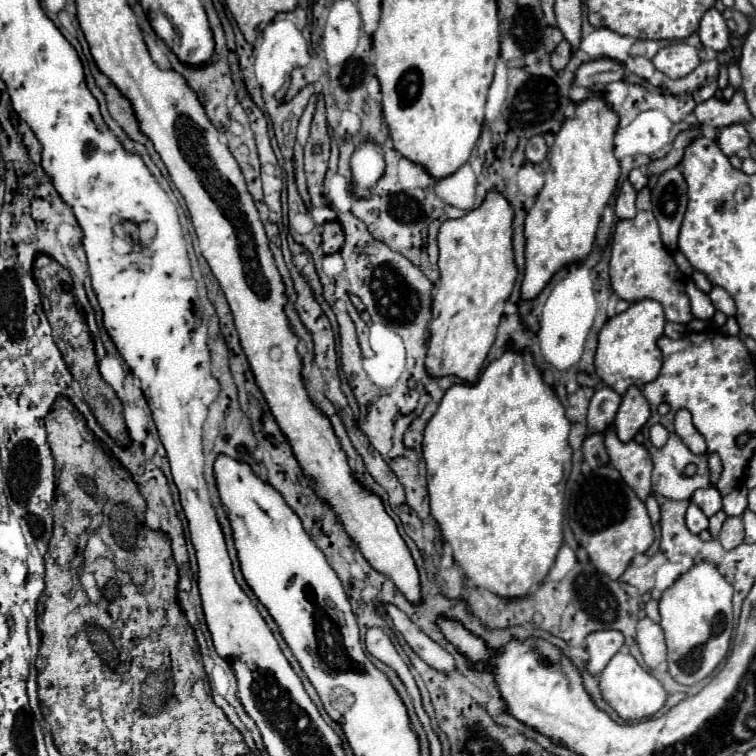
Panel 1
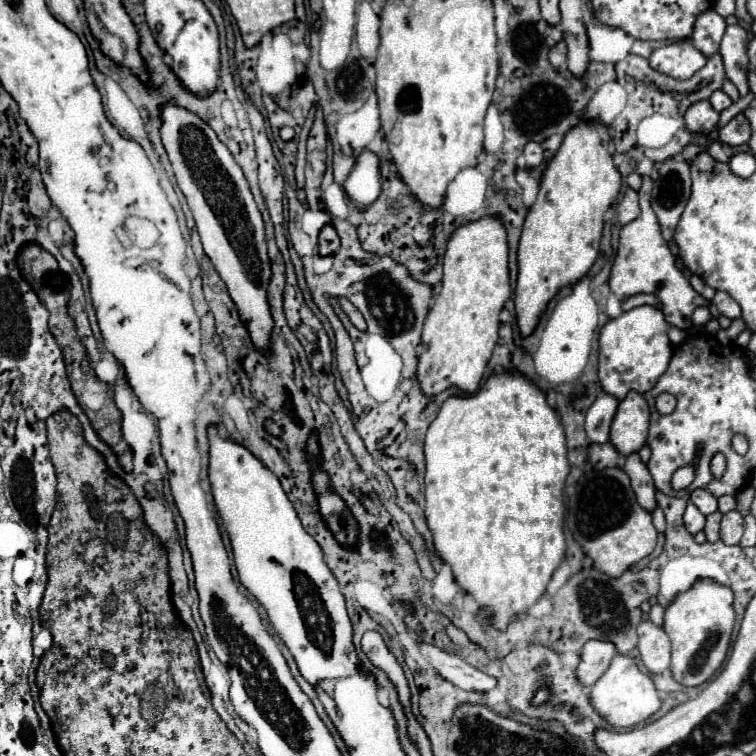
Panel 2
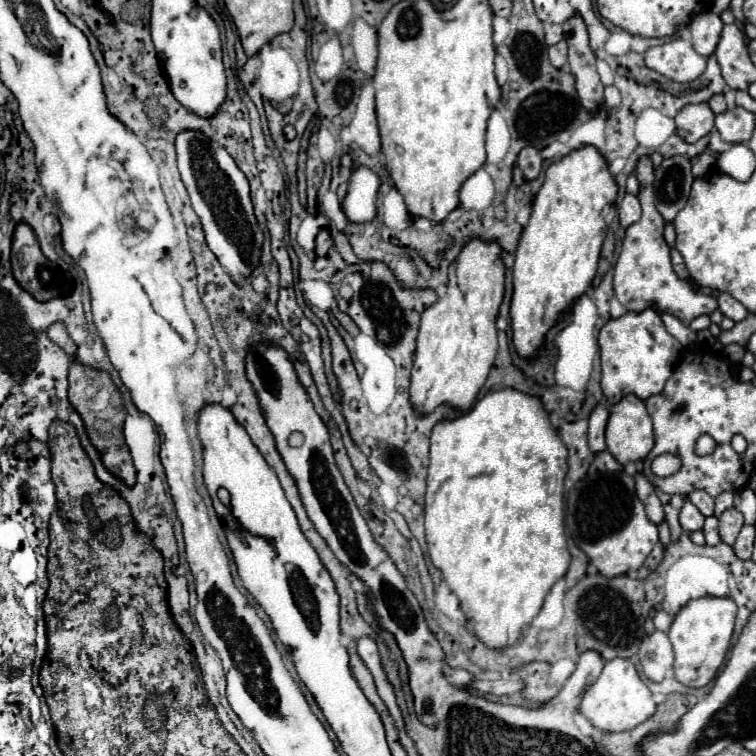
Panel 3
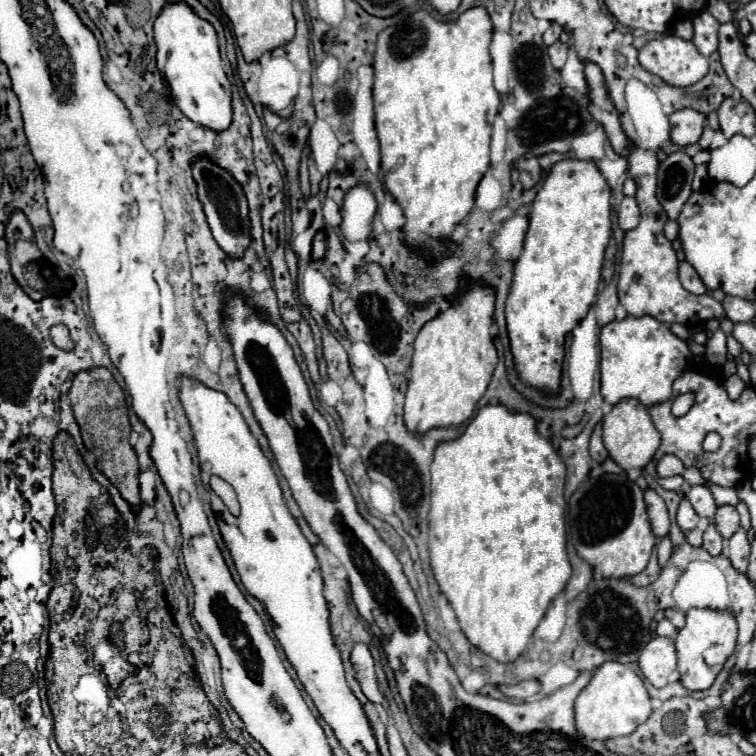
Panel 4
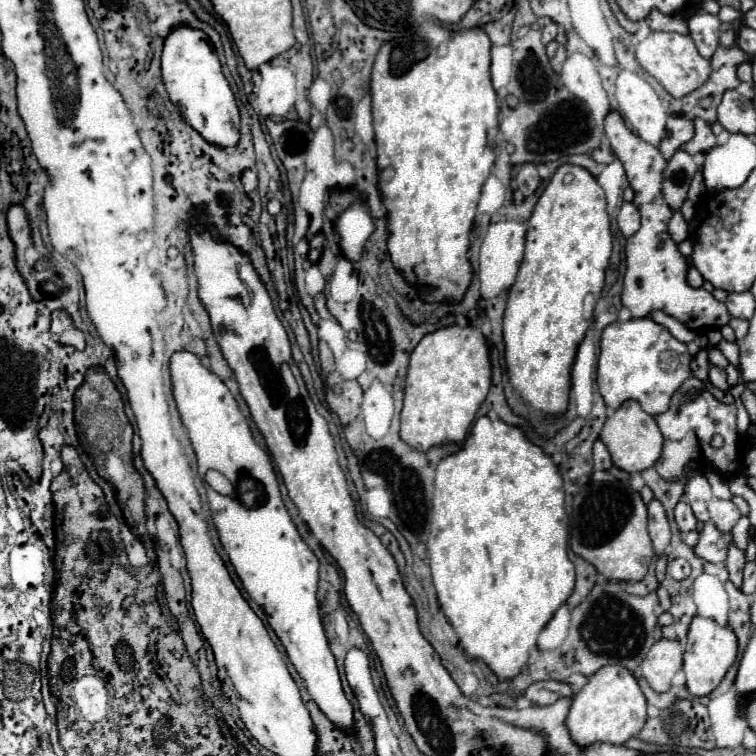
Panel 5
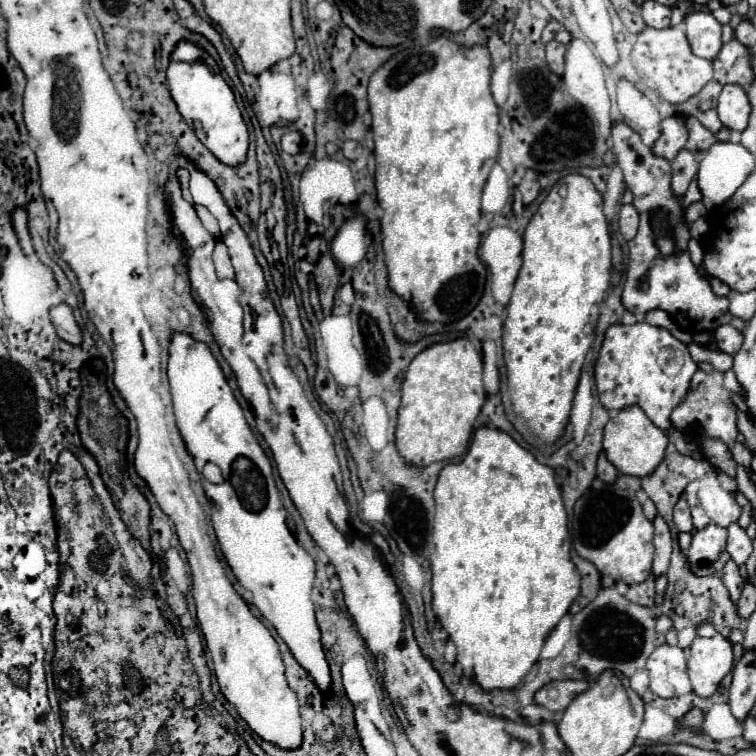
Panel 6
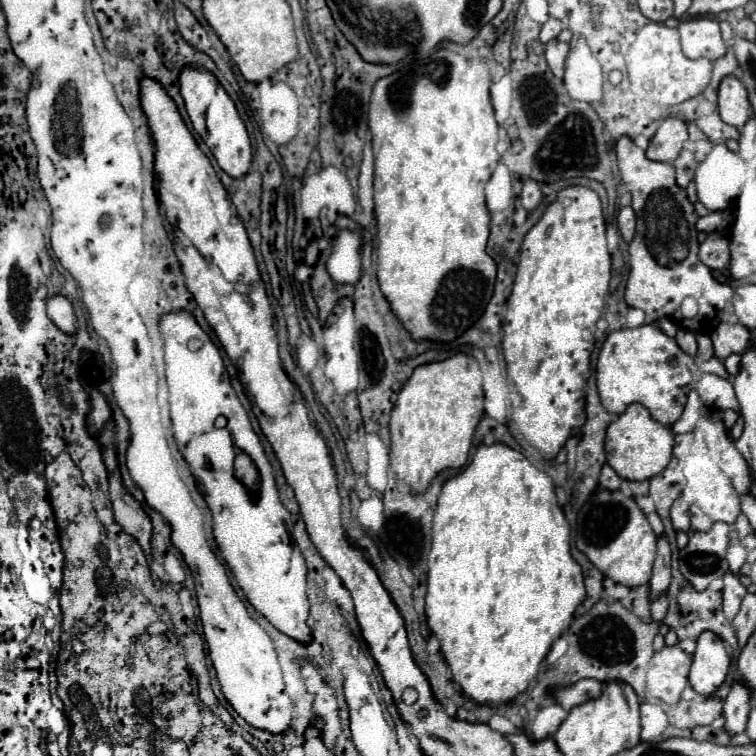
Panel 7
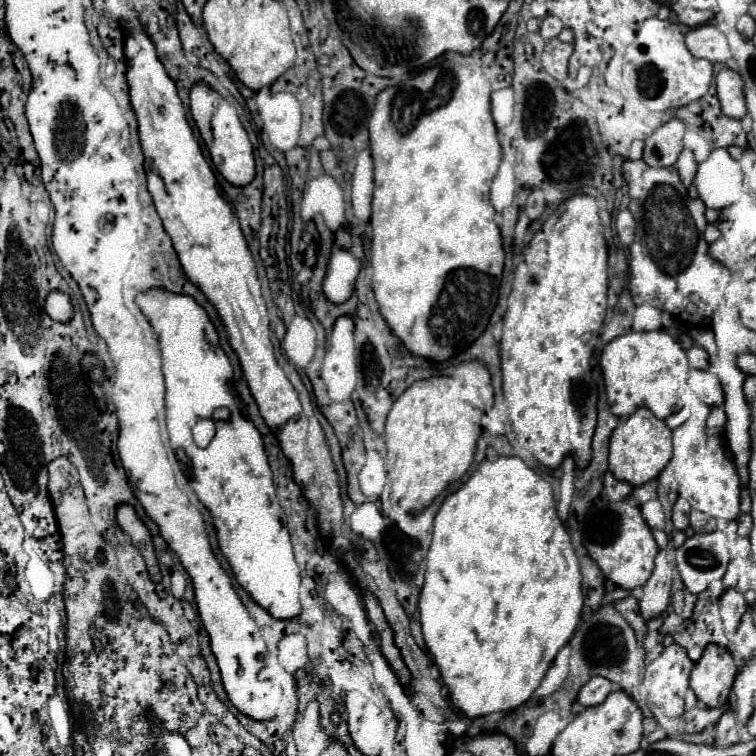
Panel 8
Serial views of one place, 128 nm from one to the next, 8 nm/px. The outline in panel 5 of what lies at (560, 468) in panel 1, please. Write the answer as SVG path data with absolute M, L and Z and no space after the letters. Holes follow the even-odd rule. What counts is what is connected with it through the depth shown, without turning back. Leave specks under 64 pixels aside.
M480 416L468 438L464 440L464 446L440 460L436 466L436 488L434 488L434 506L432 506L432 528L430 528L430 538L428 538L428 556L430 556L430 570L432 570L432 580L434 588L438 594L438 602L448 616L452 628L456 630L460 644L466 652L468 658L480 658L484 660L500 680L514 678L528 662L528 650L536 646L536 638L544 624L552 618L552 614L558 610L560 604L566 602L566 598L572 594L574 588L574 566L568 560L568 516L564 510L564 488L562 488L562 476L552 462L552 458L536 444L532 444L526 434L512 424L506 424L504 420Z

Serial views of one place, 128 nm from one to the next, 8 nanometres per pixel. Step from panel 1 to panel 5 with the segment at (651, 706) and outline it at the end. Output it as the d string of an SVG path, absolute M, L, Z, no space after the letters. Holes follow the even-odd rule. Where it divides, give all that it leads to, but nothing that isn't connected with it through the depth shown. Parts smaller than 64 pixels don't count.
M608 664L600 668L594 676L590 676L588 684L574 696L566 726L572 740L580 746L588 746L592 742L624 744L628 738L636 736L642 730L646 720L646 696L642 694L634 674L624 666Z

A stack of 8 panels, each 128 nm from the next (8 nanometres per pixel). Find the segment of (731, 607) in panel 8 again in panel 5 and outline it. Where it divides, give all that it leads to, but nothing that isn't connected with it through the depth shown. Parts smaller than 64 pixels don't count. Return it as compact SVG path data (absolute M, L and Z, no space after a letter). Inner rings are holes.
M730 542L730 550L728 550L728 558L726 558L726 568L730 572L730 580L740 588L742 584L742 570L746 564L746 552L736 548L736 544Z

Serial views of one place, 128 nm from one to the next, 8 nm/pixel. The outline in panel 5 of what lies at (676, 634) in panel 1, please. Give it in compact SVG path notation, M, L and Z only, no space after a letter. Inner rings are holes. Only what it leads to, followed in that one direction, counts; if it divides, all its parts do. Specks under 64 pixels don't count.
M694 616L688 630L688 642L686 642L686 652L684 652L686 688L694 696L710 694L720 684L728 668L734 664L736 650L738 650L738 640L736 640L736 634L728 626L720 626L712 618Z

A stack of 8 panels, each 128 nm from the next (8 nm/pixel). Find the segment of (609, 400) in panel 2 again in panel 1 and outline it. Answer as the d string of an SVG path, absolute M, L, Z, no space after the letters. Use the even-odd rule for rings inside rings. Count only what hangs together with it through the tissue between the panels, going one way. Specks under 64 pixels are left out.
M602 386L594 392L588 408L588 426L592 432L602 432L608 424L612 424L622 396L614 392L610 386Z

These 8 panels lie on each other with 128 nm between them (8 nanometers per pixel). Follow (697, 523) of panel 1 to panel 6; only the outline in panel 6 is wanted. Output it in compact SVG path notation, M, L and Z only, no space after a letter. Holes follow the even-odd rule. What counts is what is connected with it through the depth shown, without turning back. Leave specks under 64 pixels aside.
M682 496L674 508L674 524L680 532L692 532L692 516L690 516L690 508L688 508L688 502L686 498Z

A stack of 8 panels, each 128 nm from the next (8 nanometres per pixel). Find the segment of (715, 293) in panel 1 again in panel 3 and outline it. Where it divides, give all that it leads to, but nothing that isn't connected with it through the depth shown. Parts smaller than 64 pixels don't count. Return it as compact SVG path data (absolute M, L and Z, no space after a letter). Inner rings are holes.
M720 294L720 296L718 296L718 310L720 310L724 316L732 318L734 322L744 320L746 314L748 314L748 310L746 310L736 298L732 298L730 294Z

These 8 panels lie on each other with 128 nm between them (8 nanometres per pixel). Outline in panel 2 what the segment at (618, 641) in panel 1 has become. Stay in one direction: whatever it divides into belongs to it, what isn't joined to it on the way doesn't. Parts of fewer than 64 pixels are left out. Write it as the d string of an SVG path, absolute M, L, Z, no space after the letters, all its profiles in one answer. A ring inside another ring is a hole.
M588 640L582 648L582 660L578 664L576 676L582 686L594 684L608 668L610 660L616 656L616 646L608 640Z

